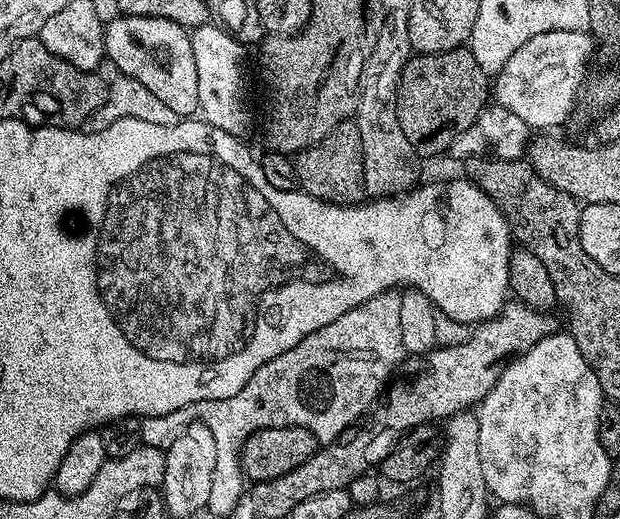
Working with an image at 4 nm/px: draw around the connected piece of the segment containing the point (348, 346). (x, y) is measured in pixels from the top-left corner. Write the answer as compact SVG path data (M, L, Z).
M390 291L375 295L375 299L367 299L367 303L347 311L347 315L339 315L335 323L327 323L327 327L319 327L319 331L307 335L307 339L295 343L291 351L283 351L283 355L263 363L263 367L247 379L243 391L231 395L231 399L215 399L200 404L198 420L211 427L211 435L215 435L215 469L241 469L243 443L260 429L298 425L311 431L319 443L333 443L354 428L378 404L394 376L393 368L403 358L399 325L401 296L400 292Z

